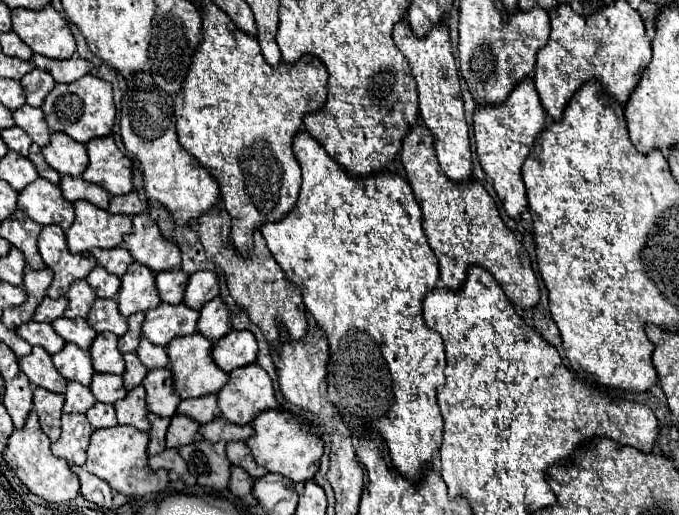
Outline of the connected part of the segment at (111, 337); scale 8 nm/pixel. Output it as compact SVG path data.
M111 332L97 334L97 338L91 344L91 360L95 372L105 372L105 374L123 374L125 370L125 360L121 352L117 350L117 336Z

